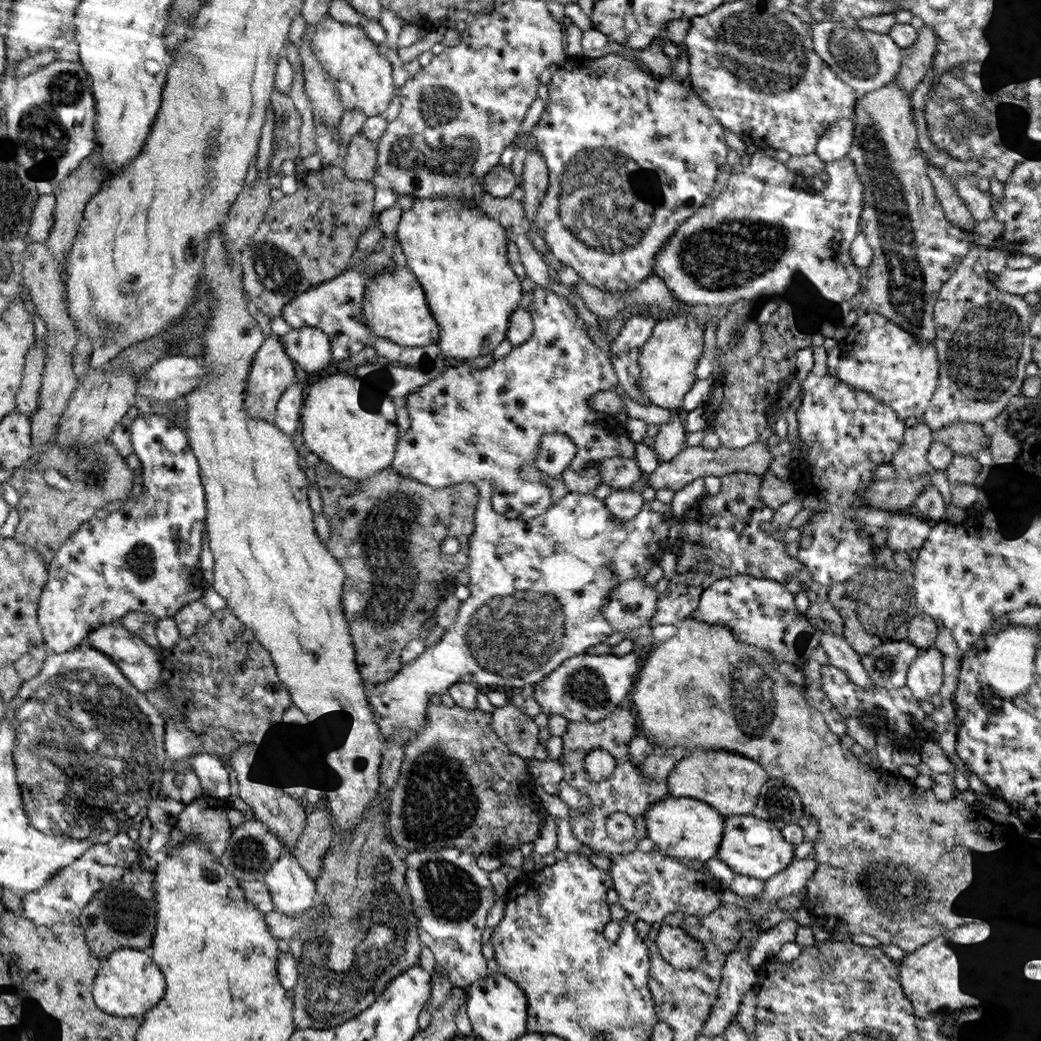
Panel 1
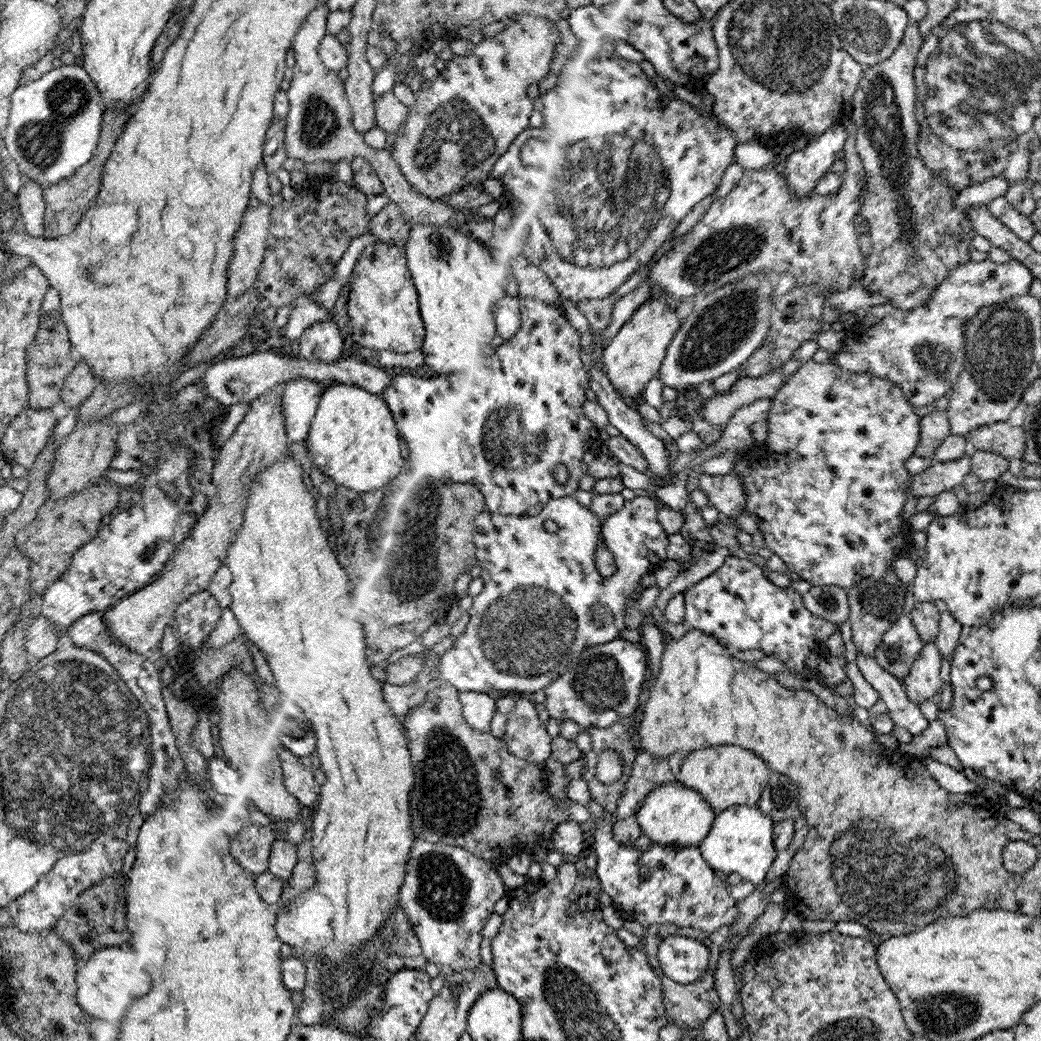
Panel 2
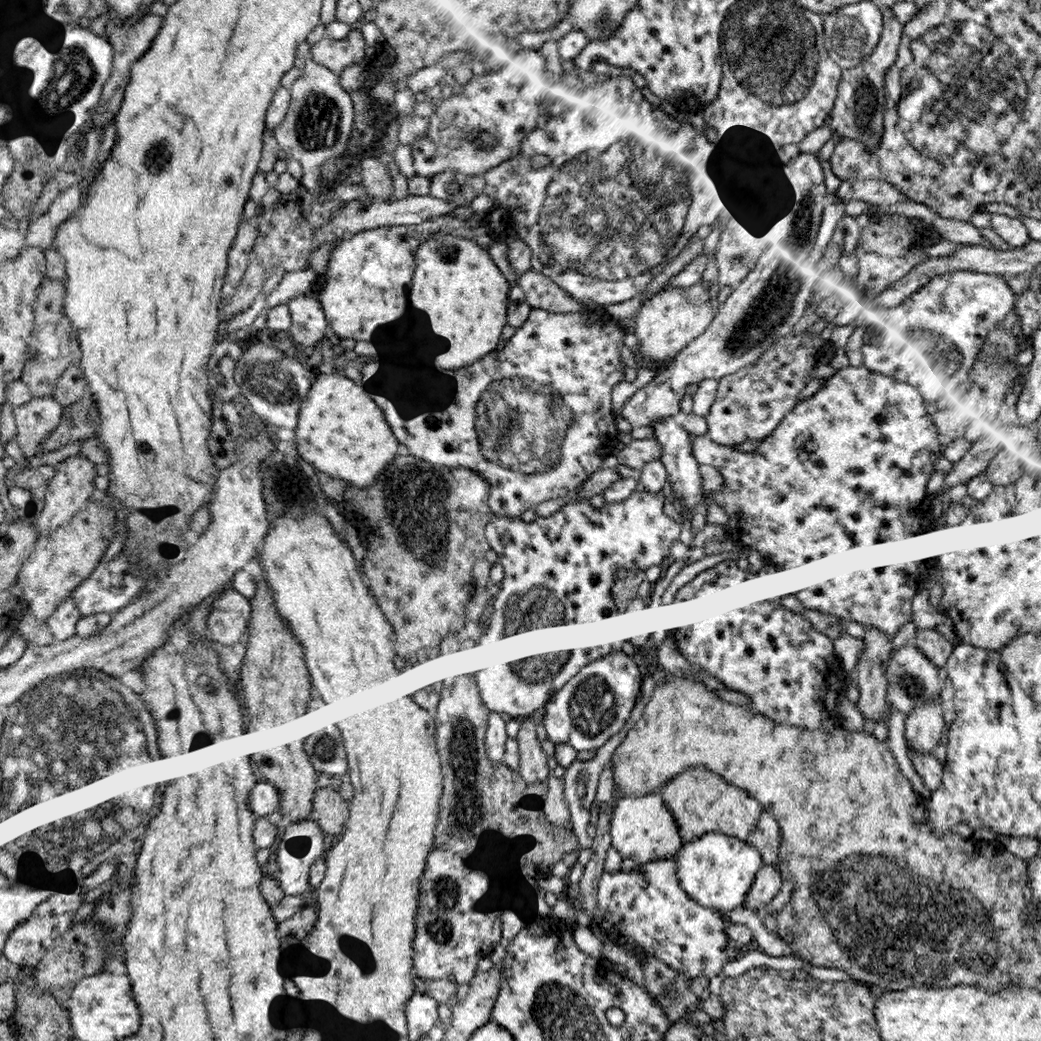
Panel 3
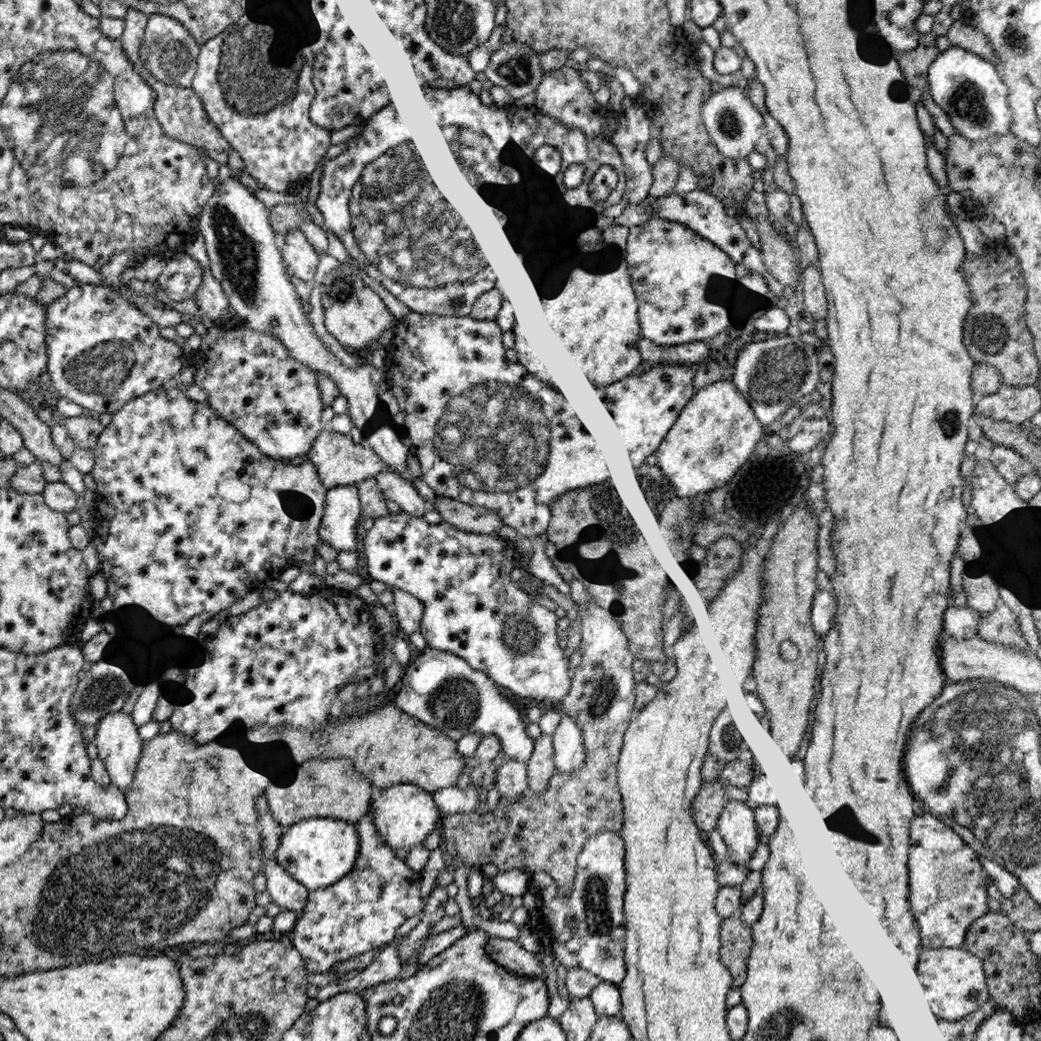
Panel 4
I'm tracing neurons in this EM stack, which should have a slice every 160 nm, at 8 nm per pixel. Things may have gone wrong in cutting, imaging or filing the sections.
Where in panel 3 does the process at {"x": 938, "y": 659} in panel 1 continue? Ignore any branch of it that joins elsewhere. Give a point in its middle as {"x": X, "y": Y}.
{"x": 924, "y": 727}

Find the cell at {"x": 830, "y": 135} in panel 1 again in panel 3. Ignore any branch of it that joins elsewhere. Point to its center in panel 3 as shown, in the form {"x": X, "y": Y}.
{"x": 765, "y": 307}

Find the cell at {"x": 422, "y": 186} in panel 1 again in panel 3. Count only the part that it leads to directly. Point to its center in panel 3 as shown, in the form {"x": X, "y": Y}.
{"x": 479, "y": 130}

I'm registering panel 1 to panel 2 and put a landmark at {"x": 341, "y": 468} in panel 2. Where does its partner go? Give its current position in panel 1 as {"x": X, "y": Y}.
{"x": 327, "y": 463}

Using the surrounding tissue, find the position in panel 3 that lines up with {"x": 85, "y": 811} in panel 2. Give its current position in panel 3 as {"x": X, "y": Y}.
{"x": 91, "y": 834}

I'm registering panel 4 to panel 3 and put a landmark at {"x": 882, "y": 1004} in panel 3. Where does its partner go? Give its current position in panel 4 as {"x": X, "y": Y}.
{"x": 158, "y": 969}

